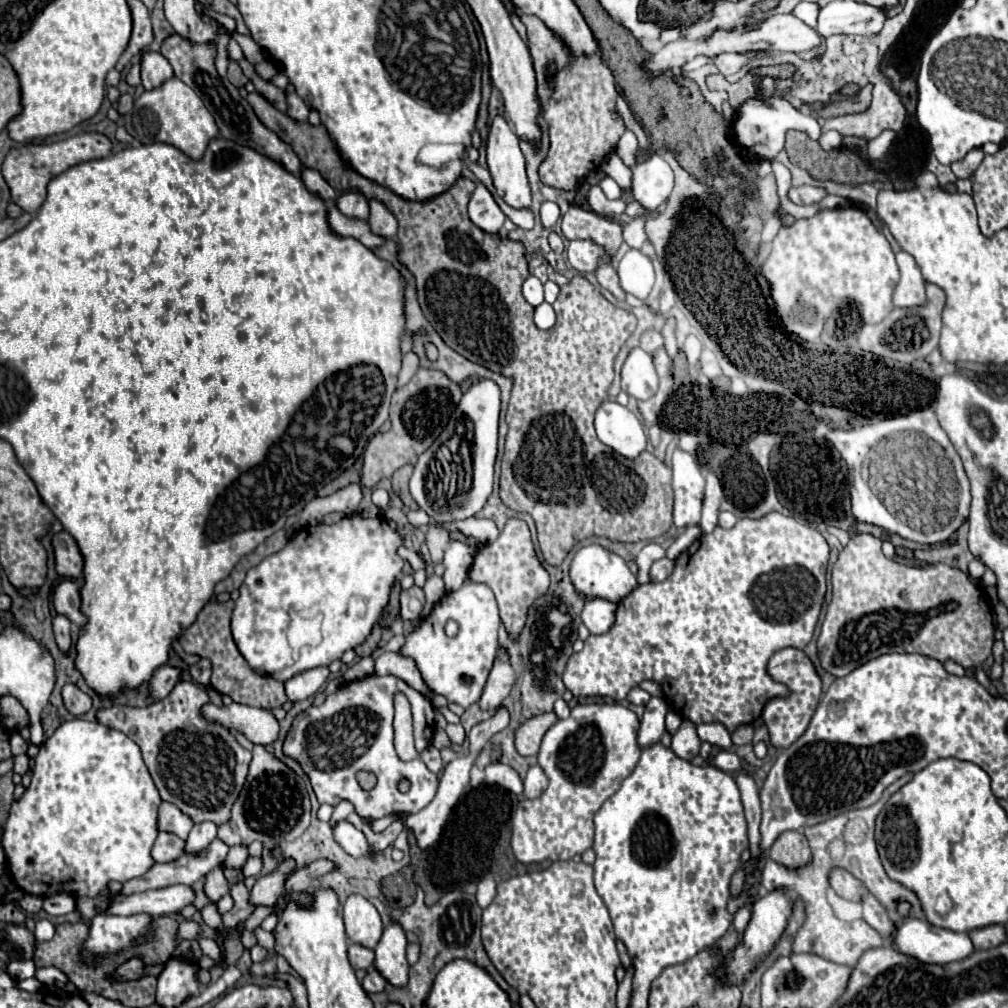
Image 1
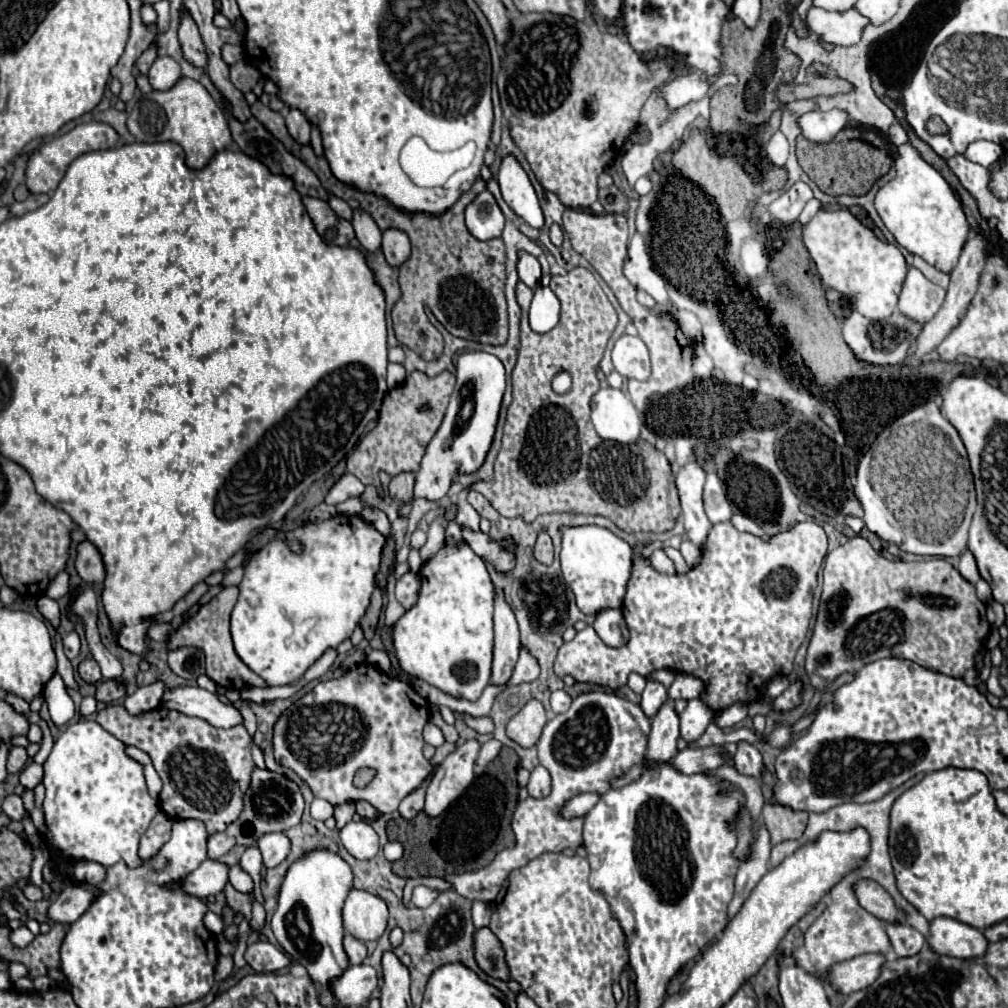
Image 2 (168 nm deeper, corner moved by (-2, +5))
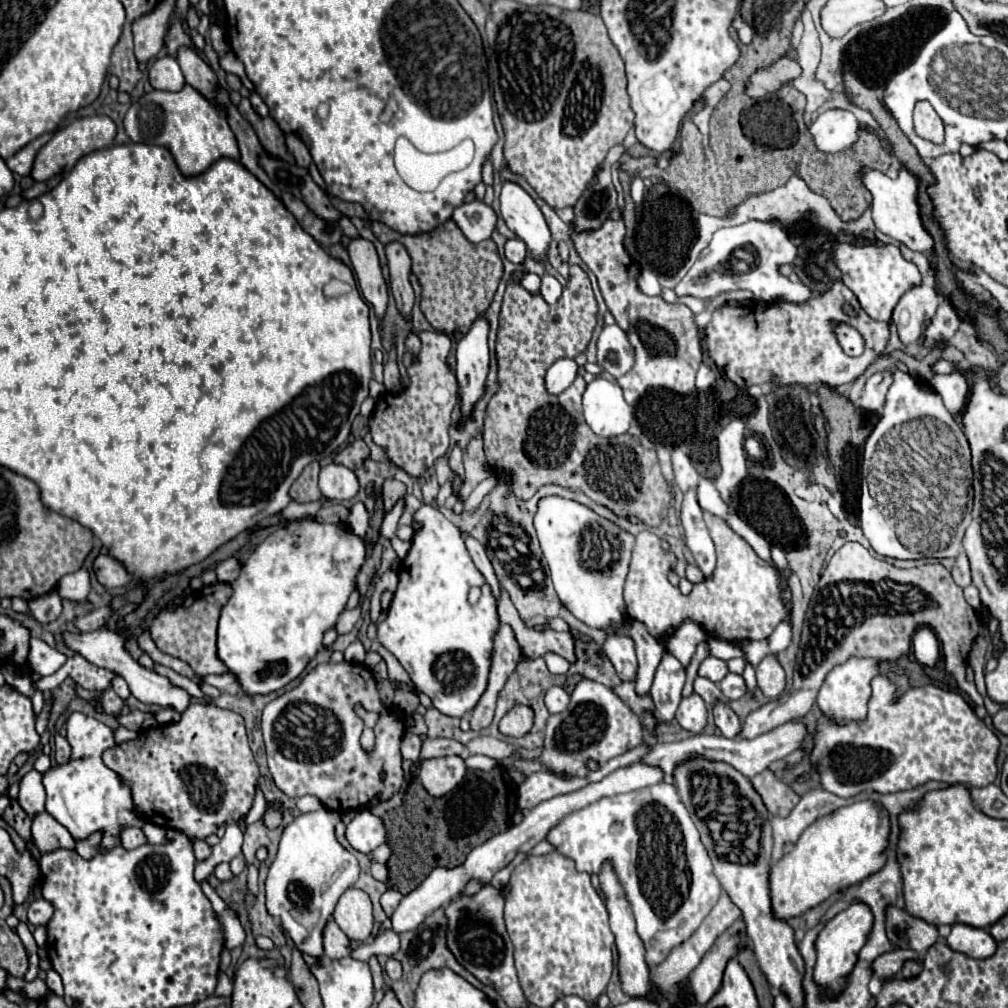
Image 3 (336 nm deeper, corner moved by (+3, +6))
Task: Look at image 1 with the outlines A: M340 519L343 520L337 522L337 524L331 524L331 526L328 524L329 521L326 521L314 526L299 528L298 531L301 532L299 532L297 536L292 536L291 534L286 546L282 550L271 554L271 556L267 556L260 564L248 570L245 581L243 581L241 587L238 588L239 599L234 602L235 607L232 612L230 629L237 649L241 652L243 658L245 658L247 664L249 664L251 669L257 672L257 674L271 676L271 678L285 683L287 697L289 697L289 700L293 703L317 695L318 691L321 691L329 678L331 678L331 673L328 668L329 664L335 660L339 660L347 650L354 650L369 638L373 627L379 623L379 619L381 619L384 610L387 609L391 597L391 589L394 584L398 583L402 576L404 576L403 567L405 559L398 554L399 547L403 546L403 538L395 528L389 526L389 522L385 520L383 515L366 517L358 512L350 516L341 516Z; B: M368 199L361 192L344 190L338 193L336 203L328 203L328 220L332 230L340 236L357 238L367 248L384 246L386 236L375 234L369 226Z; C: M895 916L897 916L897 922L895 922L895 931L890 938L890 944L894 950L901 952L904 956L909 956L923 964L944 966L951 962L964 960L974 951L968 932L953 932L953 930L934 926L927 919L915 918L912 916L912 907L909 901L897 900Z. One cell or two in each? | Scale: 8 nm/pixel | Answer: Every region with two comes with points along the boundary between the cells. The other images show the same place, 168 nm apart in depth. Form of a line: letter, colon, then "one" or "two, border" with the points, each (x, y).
A: two, border (327, 667), (325, 665), (318, 665), (300, 671), (284, 682)
B: two, border (336, 203), (336, 207), (346, 215), (367, 220)
C: one

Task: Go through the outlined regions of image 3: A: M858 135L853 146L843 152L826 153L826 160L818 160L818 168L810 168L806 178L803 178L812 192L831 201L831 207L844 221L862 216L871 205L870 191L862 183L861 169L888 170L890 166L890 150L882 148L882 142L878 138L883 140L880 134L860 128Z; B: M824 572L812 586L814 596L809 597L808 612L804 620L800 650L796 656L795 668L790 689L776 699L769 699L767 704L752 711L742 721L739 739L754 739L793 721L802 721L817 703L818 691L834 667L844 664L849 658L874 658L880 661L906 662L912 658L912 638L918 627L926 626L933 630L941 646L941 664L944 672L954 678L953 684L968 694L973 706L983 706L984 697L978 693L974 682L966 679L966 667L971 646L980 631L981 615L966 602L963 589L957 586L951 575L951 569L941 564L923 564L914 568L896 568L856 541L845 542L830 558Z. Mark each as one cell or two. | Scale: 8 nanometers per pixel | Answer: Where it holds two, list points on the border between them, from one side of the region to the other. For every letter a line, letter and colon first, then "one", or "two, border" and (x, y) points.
A: one
B: one

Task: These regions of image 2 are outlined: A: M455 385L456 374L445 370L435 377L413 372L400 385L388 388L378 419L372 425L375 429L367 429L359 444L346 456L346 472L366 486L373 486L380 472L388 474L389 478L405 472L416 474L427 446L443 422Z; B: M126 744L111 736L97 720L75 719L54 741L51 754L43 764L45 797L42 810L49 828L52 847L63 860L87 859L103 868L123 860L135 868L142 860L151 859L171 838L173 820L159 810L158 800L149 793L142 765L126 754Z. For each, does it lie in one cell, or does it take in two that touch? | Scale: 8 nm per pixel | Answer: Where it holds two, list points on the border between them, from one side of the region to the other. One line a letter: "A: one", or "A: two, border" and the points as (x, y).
A: one
B: two, border (160, 810), (139, 837), (137, 854), (141, 860)

